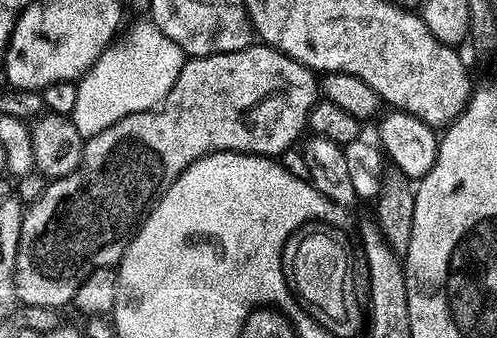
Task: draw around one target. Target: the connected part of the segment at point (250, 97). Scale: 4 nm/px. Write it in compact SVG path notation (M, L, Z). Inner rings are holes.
M263 43L247 45L242 51L230 51L229 53L215 53L209 57L194 57L185 60L182 71L165 95L162 104L155 109L148 109L144 113L135 113L129 117L123 117L118 123L106 127L102 132L95 133L87 138L84 143L84 159L80 168L70 175L49 180L44 186L42 195L33 205L24 209L24 218L20 228L20 242L18 243L18 255L16 256L16 295L21 305L37 305L38 307L59 310L73 300L81 283L91 273L99 269L111 269L119 266L124 257L126 247L132 241L132 236L140 229L140 223L145 216L146 210L157 200L176 177L188 165L194 164L200 157L206 157L209 153L257 153L260 157L275 158L283 155L286 150L297 144L300 132L305 132L308 124L308 113L318 100L318 77L313 70L308 69L302 63L291 61L285 53L280 53Z

